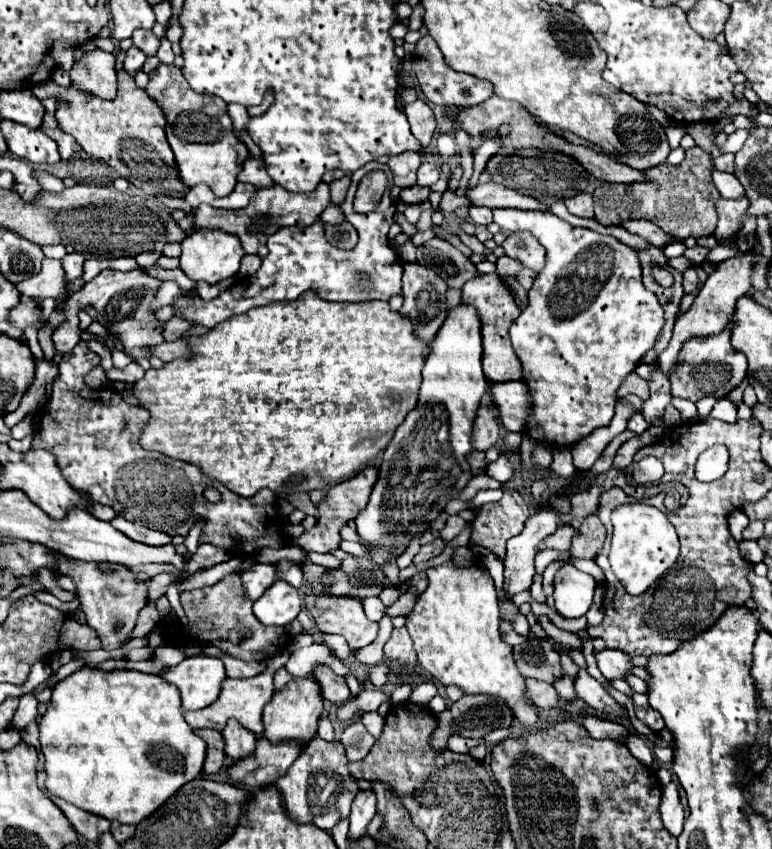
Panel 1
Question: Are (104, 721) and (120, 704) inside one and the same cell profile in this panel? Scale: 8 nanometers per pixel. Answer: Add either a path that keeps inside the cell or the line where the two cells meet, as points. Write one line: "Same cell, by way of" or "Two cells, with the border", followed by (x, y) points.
Same cell, by way of (105, 722)

